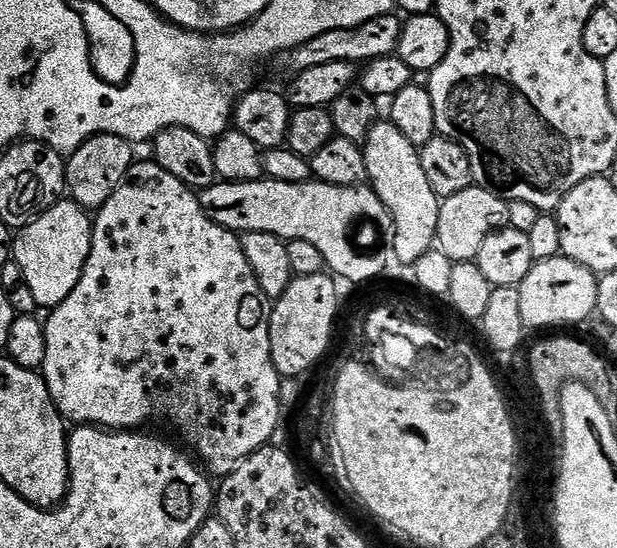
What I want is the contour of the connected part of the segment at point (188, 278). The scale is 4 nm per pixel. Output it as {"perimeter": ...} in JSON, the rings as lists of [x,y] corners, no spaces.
{"perimeter":[[[135,161],[124,181],[120,181],[120,189],[108,197],[105,205],[93,216],[92,222],[92,249],[88,253],[84,273],[76,289],[72,289],[72,293],[68,293],[68,297],[64,297],[64,301],[60,301],[60,305],[44,319],[48,346],[40,374],[48,385],[48,393],[56,409],[67,424],[105,427],[107,431],[132,431],[145,428],[145,423],[167,423],[172,430],[182,434],[183,441],[187,443],[185,446],[211,476],[231,475],[248,456],[269,444],[270,438],[280,428],[278,418],[284,411],[281,397],[284,379],[278,374],[270,352],[268,300],[256,281],[256,273],[252,273],[252,265],[248,265],[248,257],[244,257],[241,238],[209,219],[197,194],[186,187],[184,181],[176,181],[168,169],[153,161]]]}

